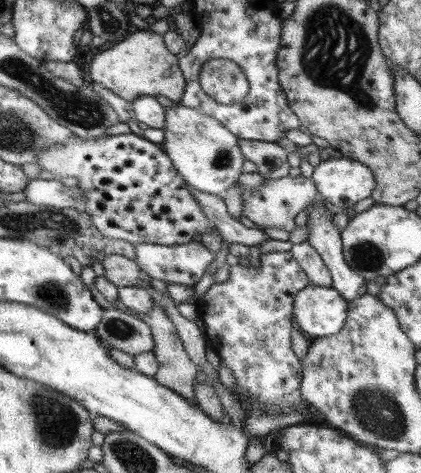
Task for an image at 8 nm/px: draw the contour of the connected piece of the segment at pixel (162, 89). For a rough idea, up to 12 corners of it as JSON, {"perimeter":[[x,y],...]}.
{"perimeter":[[131,31],[94,55],[93,83],[131,102],[186,89],[163,35]]}

